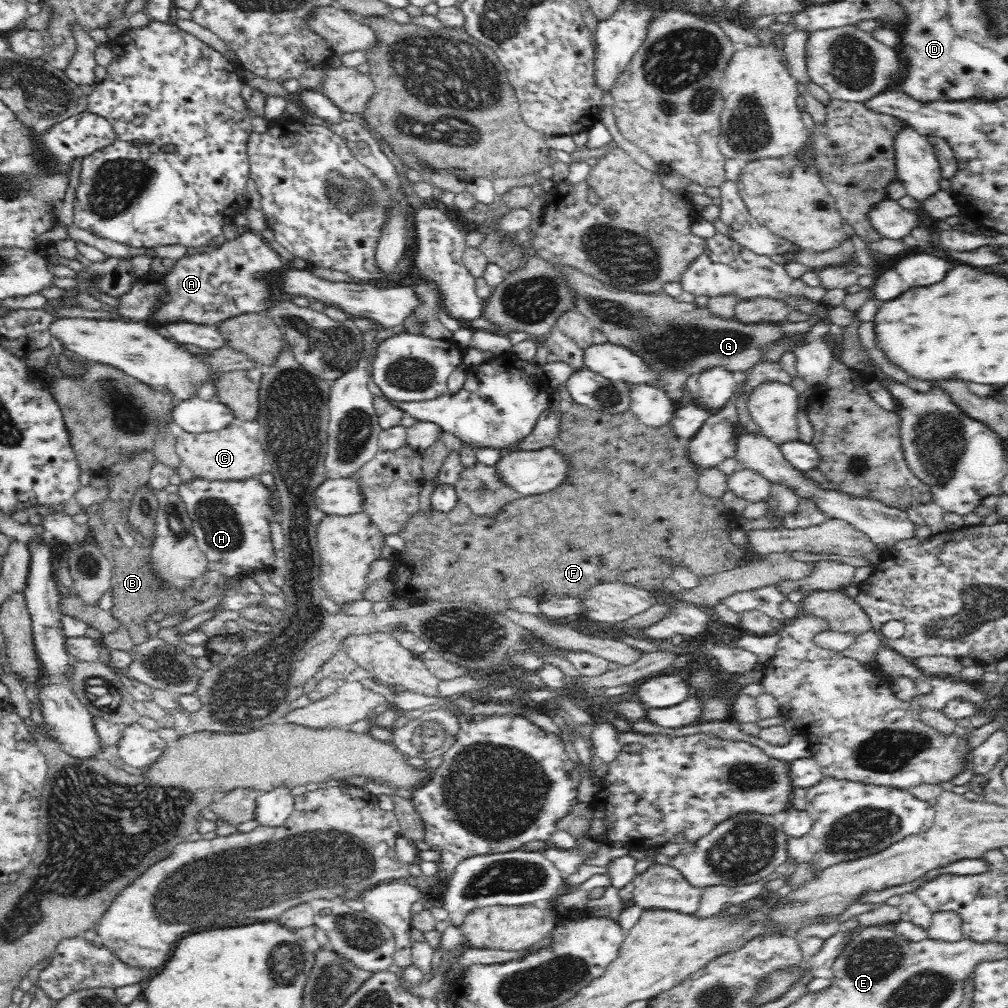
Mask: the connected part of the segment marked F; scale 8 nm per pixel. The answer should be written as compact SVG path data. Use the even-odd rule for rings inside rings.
M572 404L566 407L565 414L561 418L559 436L554 439L553 446L564 452L564 455L568 456L574 465L571 478L558 490L544 495L520 496L512 503L500 507L495 514L488 516L473 514L470 520L461 525L454 524L447 517L447 513L435 510L432 514L426 516L418 512L409 520L406 528L407 532L400 534L406 542L406 553L396 552L392 559L376 560L372 564L371 579L374 581L380 580L388 574L396 573L398 574L398 580L396 580L398 592L400 592L400 596L404 596L408 600L426 600L427 602L432 598L438 599L438 601L468 601L502 612L502 610L508 608L508 600L520 596L535 598L552 597L554 595L559 598L562 598L562 596L584 597L586 591L602 582L626 583L642 586L646 588L646 591L662 592L665 577L671 577L673 569L677 566L690 569L692 573L700 577L702 574L719 573L733 569L736 566L736 558L740 558L740 556L744 556L746 564L756 561L757 556L753 553L752 544L740 546L740 544L736 544L736 540L732 540L732 529L737 528L736 521L738 520L738 516L733 514L732 508L728 508L728 504L724 504L724 500L709 498L701 494L700 490L697 490L700 467L689 458L686 440L678 438L673 433L670 425L660 426L660 428L644 426L635 418L634 412L630 409L624 414L606 415L578 404ZM708 552L712 552L712 558L715 558L716 566L714 566L714 562L710 562L710 566L708 566Z

